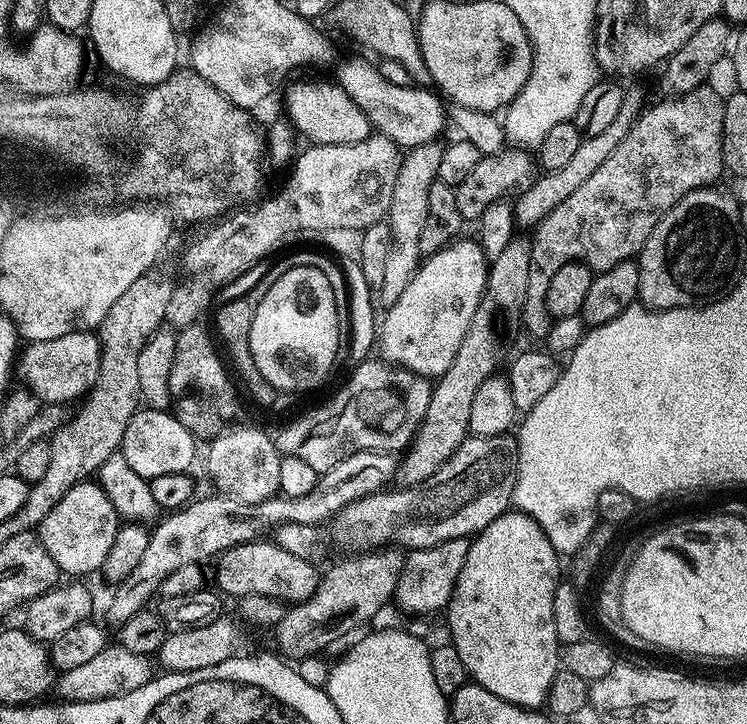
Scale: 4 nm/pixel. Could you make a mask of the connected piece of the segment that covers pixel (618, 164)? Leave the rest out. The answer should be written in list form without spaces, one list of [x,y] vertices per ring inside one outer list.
[[[701,86],[685,92],[683,94],[673,95],[673,100],[664,100],[661,104],[645,107],[640,113],[640,117],[634,122],[634,126],[630,130],[630,134],[626,134],[626,138],[622,138],[622,143],[614,149],[614,154],[610,154],[610,158],[606,158],[606,162],[602,162],[602,166],[598,166],[598,170],[594,170],[594,174],[590,174],[590,178],[586,178],[586,182],[582,182],[582,186],[578,186],[578,190],[574,190],[574,194],[570,194],[570,198],[566,198],[566,202],[558,202],[558,206],[554,206],[554,210],[550,210],[550,214],[546,214],[546,218],[541,224],[536,225],[530,236],[532,249],[530,250],[530,279],[526,285],[526,316],[530,321],[536,320],[541,315],[545,315],[544,299],[546,298],[546,289],[550,287],[550,278],[554,278],[559,268],[573,262],[593,262],[592,260],[604,260],[603,262],[615,262],[617,260],[630,260],[639,257],[640,252],[646,246],[646,238],[650,238],[650,234],[654,230],[654,226],[658,226],[658,222],[670,211],[674,205],[680,201],[686,194],[690,194],[699,188],[710,188],[717,183],[716,179],[720,175],[725,175],[724,155],[722,154],[722,138],[724,137],[724,101],[723,95],[719,96],[714,89],[709,86]]]

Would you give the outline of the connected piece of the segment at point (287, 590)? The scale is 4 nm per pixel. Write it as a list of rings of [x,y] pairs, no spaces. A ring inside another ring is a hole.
[[[257,538],[248,544],[239,544],[221,552],[216,564],[216,584],[225,597],[239,598],[250,594],[262,594],[266,598],[274,598],[285,605],[301,604],[309,600],[318,590],[321,569],[316,569],[309,558],[298,558],[298,554],[290,554],[290,550],[282,550],[282,546],[271,539]]]

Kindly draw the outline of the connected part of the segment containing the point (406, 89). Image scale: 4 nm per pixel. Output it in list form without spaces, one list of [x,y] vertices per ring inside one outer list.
[[[344,60],[334,80],[342,90],[346,90],[346,94],[350,94],[350,98],[354,98],[358,110],[366,114],[369,125],[379,135],[389,136],[402,150],[433,143],[444,128],[444,108],[440,105],[441,97],[435,91],[427,87],[394,86],[394,82],[386,82],[386,78],[382,78],[375,63]]]

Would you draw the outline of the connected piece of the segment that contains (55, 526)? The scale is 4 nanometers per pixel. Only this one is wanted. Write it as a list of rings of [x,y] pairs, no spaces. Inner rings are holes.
[[[96,482],[76,484],[66,494],[62,502],[42,518],[38,535],[46,554],[60,567],[61,573],[72,578],[84,578],[87,572],[100,572],[110,546],[114,546],[118,517],[110,498]]]

